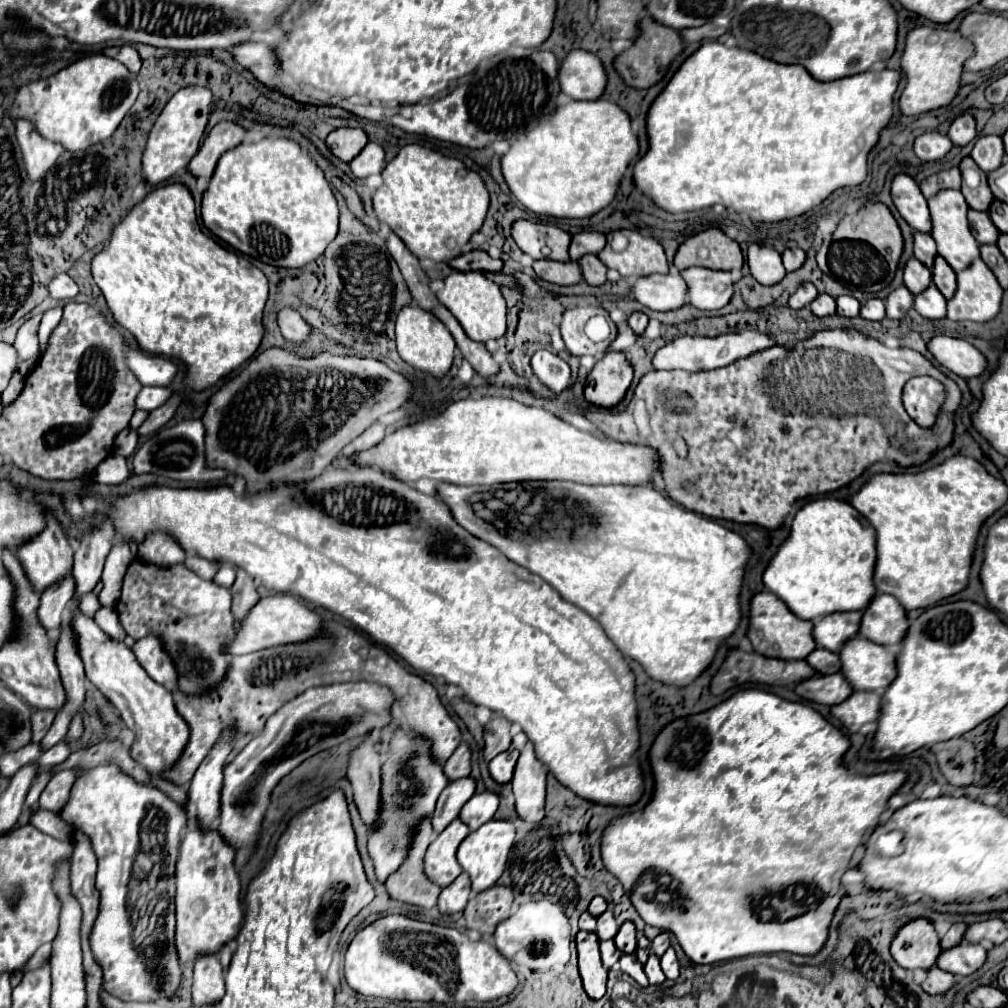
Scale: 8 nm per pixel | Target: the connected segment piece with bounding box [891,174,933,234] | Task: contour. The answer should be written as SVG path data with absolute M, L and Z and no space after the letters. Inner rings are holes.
M899 174L891 184L891 194L897 210L909 222L909 226L915 228L917 232L929 234L929 230L933 228L933 222L929 218L927 200L921 194L917 182L907 174Z

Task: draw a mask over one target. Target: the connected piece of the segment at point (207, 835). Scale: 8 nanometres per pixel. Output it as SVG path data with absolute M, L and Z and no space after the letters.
M189 816L187 834L181 842L181 852L177 860L177 952L181 962L193 966L199 956L217 954L223 944L237 938L239 926L243 922L241 910L241 884L239 874L233 866L233 848L229 848L223 838L211 828L209 832L197 830L195 816Z

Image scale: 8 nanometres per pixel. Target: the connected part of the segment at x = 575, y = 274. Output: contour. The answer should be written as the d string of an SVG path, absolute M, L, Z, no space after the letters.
M537 260L537 262L533 262L533 270L539 278L559 284L559 286L571 286L571 284L579 284L583 280L581 268L577 262Z

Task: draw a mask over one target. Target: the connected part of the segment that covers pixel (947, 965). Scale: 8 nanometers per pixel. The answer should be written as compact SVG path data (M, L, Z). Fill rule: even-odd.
M961 942L959 946L955 946L951 950L943 950L941 956L937 958L937 966L951 974L969 976L975 970L979 970L985 964L985 960L987 960L985 946Z

